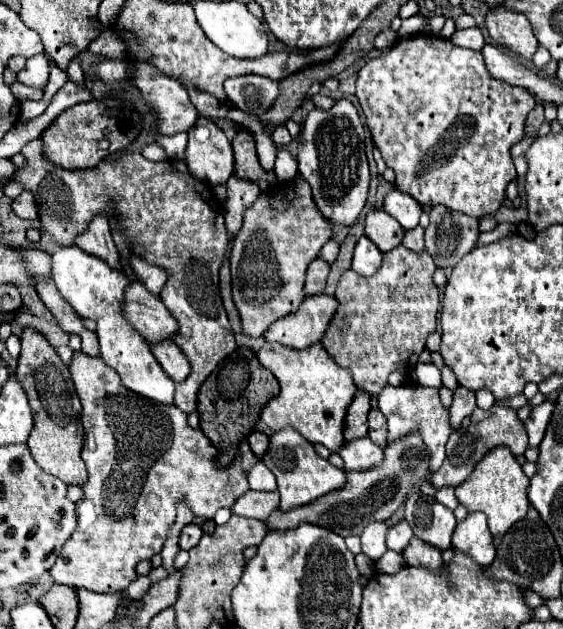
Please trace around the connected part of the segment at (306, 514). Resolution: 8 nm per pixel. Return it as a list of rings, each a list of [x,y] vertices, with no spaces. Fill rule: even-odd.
[[[407,435],[407,439],[399,439],[399,443],[385,447],[385,459],[379,467],[373,467],[371,471],[347,473],[347,487],[343,487],[343,491],[333,491],[331,495],[325,495],[323,499],[317,499],[315,503],[309,503],[307,507],[299,507],[295,511],[273,511],[273,515],[267,519],[267,525],[269,529],[291,529],[301,521],[307,521],[335,531],[341,537],[361,535],[367,523],[385,521],[395,515],[411,489],[417,485],[417,481],[425,481],[427,475],[427,447],[423,447],[419,435]]]

